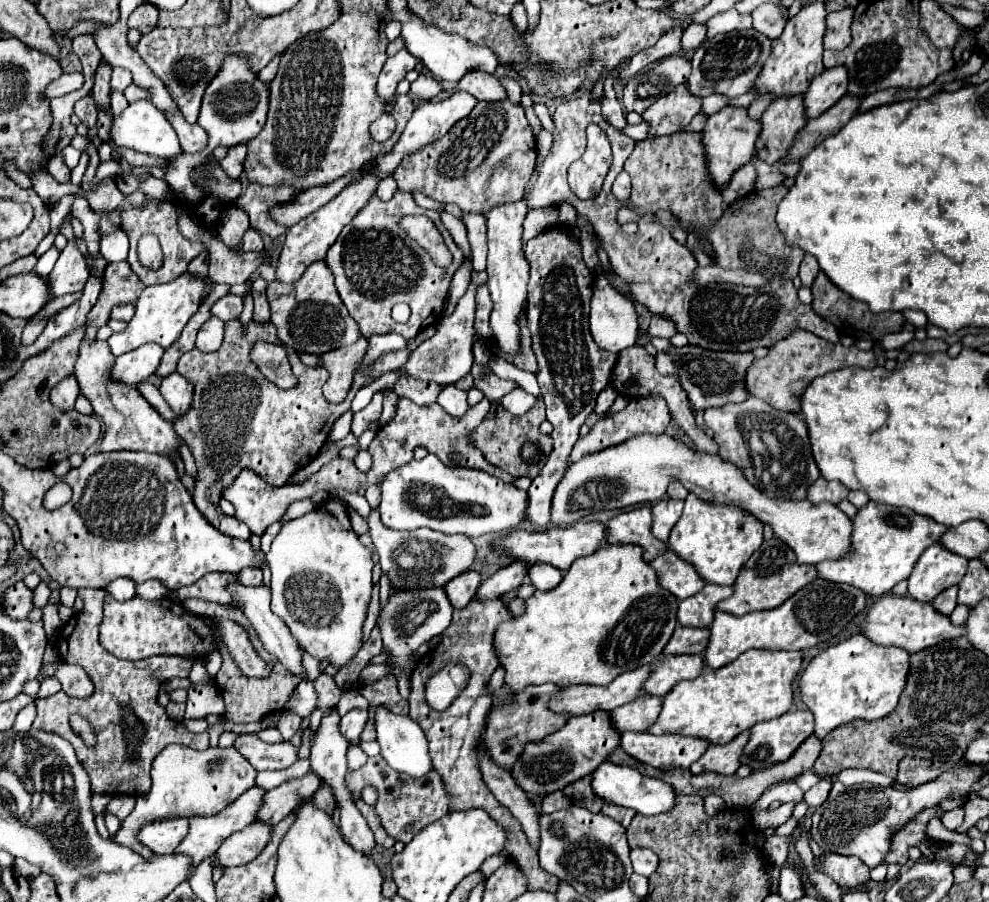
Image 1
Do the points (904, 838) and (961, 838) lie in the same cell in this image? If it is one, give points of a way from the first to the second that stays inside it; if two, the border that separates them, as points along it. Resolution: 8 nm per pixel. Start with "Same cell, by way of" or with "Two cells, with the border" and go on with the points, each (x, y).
Two cells, with the border (927, 838), (926, 828), (928, 826), (928, 822), (934, 816), (940, 818)

